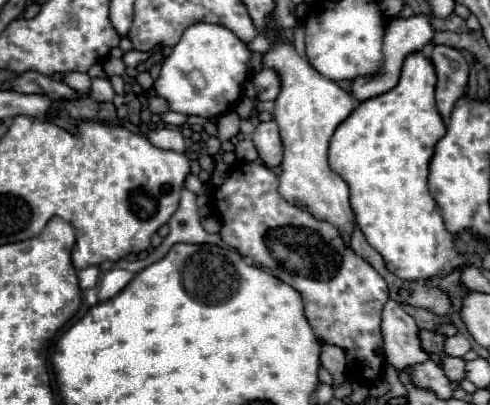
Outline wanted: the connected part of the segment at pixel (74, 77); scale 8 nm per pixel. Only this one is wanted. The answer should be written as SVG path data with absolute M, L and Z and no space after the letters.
M68 72L62 80L80 94L86 94L90 90L90 84L92 84L92 78L88 74L82 74L82 72Z

